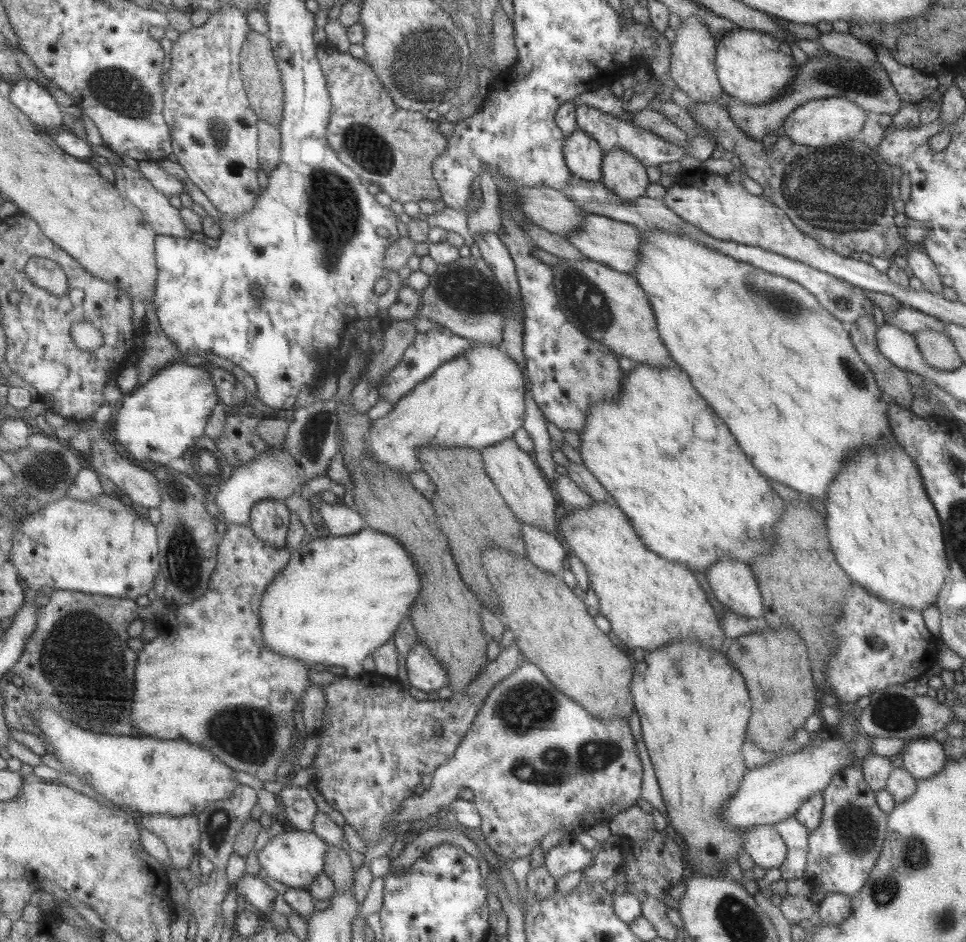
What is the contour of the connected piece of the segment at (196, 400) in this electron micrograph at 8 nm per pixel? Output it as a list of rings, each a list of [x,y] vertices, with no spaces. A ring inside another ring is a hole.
[[[175,363],[160,371],[149,383],[141,389],[123,395],[124,403],[118,410],[115,428],[112,433],[133,460],[143,465],[168,465],[175,458],[183,458],[186,452],[203,436],[206,436],[209,417],[215,407],[221,402],[215,386],[215,380],[209,372],[197,366],[185,363]]]

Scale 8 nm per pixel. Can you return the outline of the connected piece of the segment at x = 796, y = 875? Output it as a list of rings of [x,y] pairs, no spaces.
[[[791,816],[773,824],[775,832],[781,836],[785,844],[785,860],[778,867],[784,881],[800,879],[806,870],[809,831]]]

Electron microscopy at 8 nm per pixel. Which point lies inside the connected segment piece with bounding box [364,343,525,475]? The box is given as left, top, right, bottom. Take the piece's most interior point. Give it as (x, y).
(474, 400)

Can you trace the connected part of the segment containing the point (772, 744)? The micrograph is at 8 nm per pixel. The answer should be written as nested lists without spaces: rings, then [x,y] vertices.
[[[766,627],[761,633],[755,632],[733,639],[725,656],[743,677],[748,690],[751,718],[747,724],[747,738],[763,752],[777,752],[820,706],[803,639],[795,630],[787,627],[781,627],[777,631]]]

